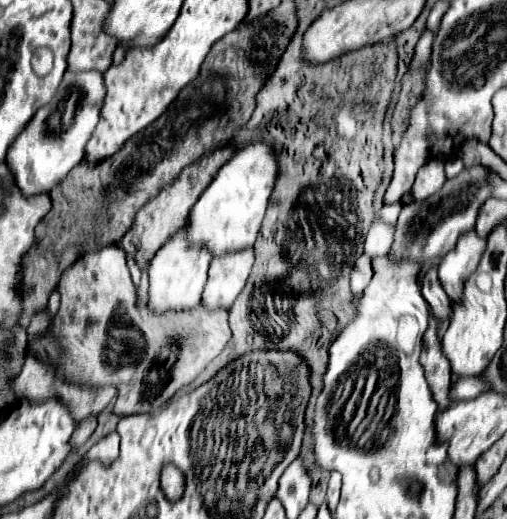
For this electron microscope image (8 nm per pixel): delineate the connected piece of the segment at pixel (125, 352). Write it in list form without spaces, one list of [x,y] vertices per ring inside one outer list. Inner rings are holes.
[[[117,245],[103,247],[97,253],[87,253],[79,257],[63,275],[59,283],[61,305],[57,315],[51,321],[51,331],[59,335],[59,347],[63,347],[63,359],[67,359],[67,375],[83,379],[83,385],[89,387],[117,387],[119,397],[115,411],[119,415],[131,413],[153,413],[163,407],[181,387],[189,385],[209,361],[213,361],[227,341],[231,339],[231,329],[227,323],[227,309],[207,311],[201,303],[189,313],[171,313],[167,317],[155,319],[147,307],[135,307],[135,285],[125,265],[125,255]],[[69,321],[75,335],[63,333],[63,323]]]

